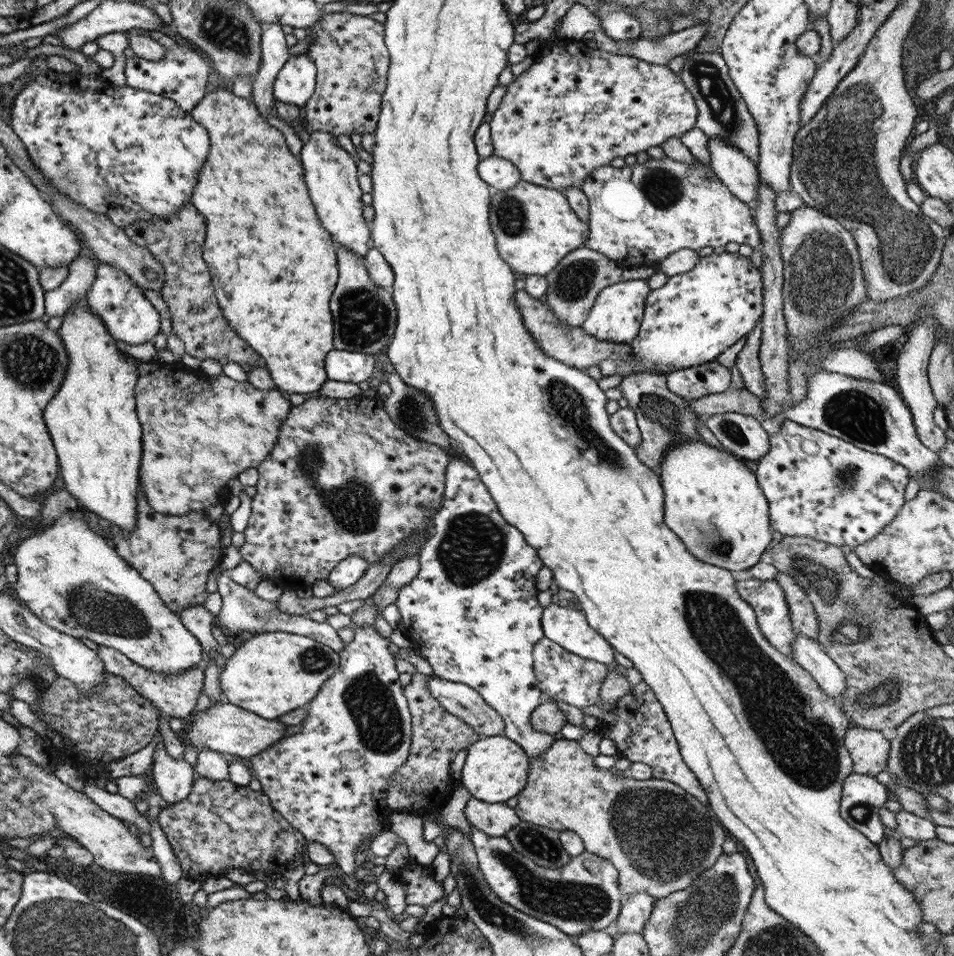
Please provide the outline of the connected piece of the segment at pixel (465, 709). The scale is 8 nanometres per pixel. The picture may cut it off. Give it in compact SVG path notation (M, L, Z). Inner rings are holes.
M433 675L427 681L427 688L441 708L467 724L479 738L504 733L504 724L499 714L488 706L476 690L466 684L443 680Z

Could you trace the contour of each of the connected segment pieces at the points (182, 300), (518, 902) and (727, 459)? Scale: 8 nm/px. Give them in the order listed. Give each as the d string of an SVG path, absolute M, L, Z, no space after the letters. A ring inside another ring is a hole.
M187 202L166 220L152 218L127 225L123 230L127 239L137 246L146 248L162 266L164 283L159 294L167 306L171 322L170 334L175 334L183 342L184 352L198 358L213 358L223 364L236 362L241 364L244 373L257 368L264 368L256 352L235 334L227 324L219 308L210 274L202 259L203 216L195 212L195 207Z
M471 825L469 829L483 880L505 904L552 924L572 938L589 929L608 930L615 922L620 909L620 890L616 883L618 872L609 861L584 851L561 868L543 868L514 852L504 836L487 836Z
M702 438L689 439L671 445L663 453L657 473L665 500L665 524L681 538L684 547L697 560L728 571L745 570L761 560L761 552L771 543L768 504L754 472L745 467L741 458L710 446Z

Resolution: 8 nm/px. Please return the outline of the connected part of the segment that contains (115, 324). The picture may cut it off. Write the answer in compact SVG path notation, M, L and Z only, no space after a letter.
M99 261L92 285L86 292L85 304L100 321L103 321L107 332L125 344L143 344L153 342L153 336L159 330L159 314L143 296L134 282L118 268Z

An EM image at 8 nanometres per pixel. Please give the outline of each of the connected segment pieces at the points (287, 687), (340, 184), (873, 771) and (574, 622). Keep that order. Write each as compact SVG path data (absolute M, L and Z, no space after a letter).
M262 632L251 636L243 642L233 655L219 670L219 686L221 696L237 708L243 708L259 718L276 720L279 716L306 707L315 696L319 687L339 666L338 654L323 644L318 644L309 638L290 634L288 632Z
M313 132L305 144L302 144L298 160L304 172L303 177L313 203L319 224L331 238L331 242L349 249L362 259L367 252L370 228L361 217L361 194L357 182L354 160L343 150L327 132Z
M852 725L845 731L844 745L852 760L852 772L874 777L885 770L890 749L881 731Z
M564 602L542 608L540 625L543 637L566 652L603 665L614 660L613 648L588 625L583 613Z

